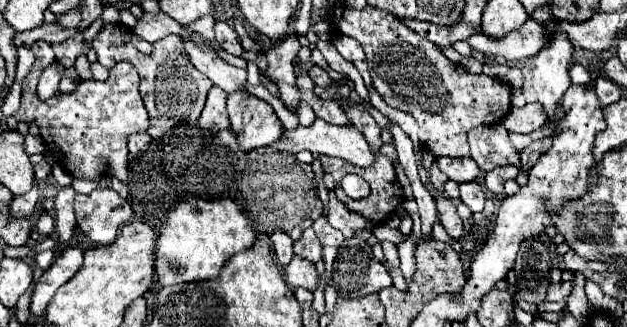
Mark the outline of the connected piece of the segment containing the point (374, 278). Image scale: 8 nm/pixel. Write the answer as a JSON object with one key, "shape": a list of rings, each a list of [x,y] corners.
{"shape":[[[351,237],[351,239],[345,239],[345,243],[339,247],[339,253],[333,261],[333,283],[337,285],[339,297],[353,299],[353,297],[365,297],[371,293],[379,293],[381,289],[391,287],[393,279],[387,273],[387,269],[375,259],[371,245],[359,237]]]}

